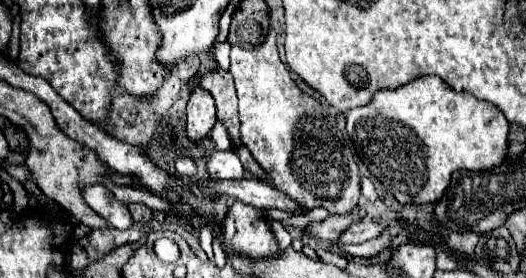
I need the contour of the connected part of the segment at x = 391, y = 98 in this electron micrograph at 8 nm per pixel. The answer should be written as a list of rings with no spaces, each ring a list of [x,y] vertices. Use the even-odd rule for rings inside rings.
[[[418,77],[404,87],[380,89],[372,95],[372,101],[364,107],[356,107],[346,115],[346,129],[354,141],[360,159],[370,173],[386,185],[386,189],[398,199],[398,203],[436,203],[444,189],[450,185],[450,175],[460,169],[484,171],[500,165],[506,159],[508,129],[506,117],[486,101],[478,101],[470,93],[452,91],[440,77]]]

